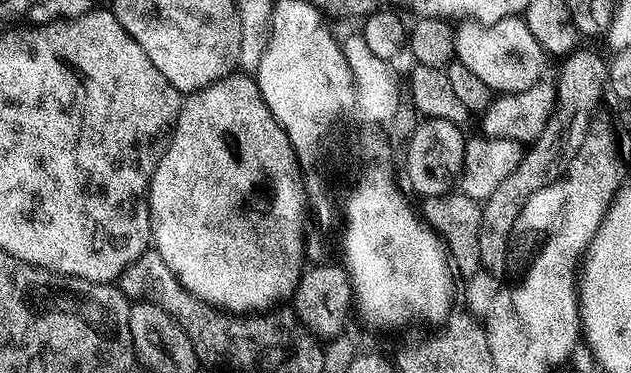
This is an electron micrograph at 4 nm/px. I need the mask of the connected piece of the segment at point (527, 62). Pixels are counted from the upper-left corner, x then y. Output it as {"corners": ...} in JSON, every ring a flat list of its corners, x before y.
{"corners":[[525,18,501,19,495,23,462,21,454,27,454,53,457,62,463,63,484,81,495,93,523,91,543,78,542,66,548,62,536,37,528,30]]}

